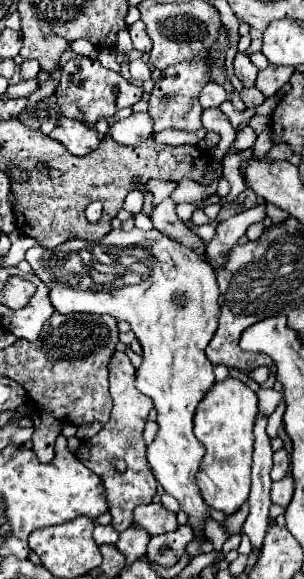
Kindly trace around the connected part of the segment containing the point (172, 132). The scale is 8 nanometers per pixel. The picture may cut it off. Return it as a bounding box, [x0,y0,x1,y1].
[151,129,207,147]

